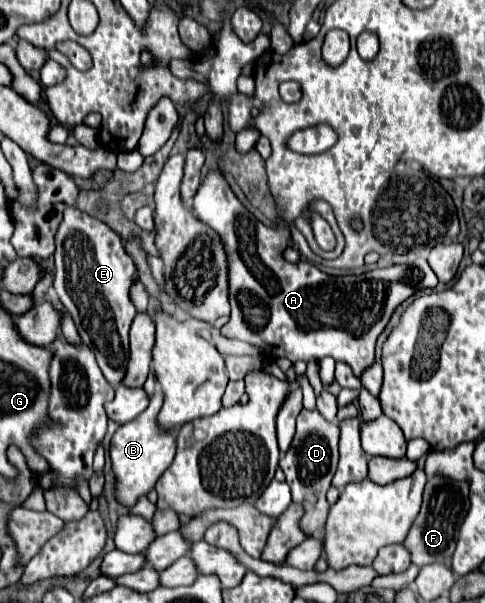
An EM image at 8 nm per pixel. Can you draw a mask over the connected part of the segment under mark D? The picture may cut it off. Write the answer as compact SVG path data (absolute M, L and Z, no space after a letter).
M306 411L298 415L296 423L296 435L294 441L286 453L286 457L280 459L280 467L286 475L286 483L292 489L292 499L304 507L304 517L302 517L302 529L308 535L316 535L324 531L324 523L328 517L328 501L326 501L326 491L330 489L330 481L334 477L336 465L338 465L338 423L326 423L318 411Z

